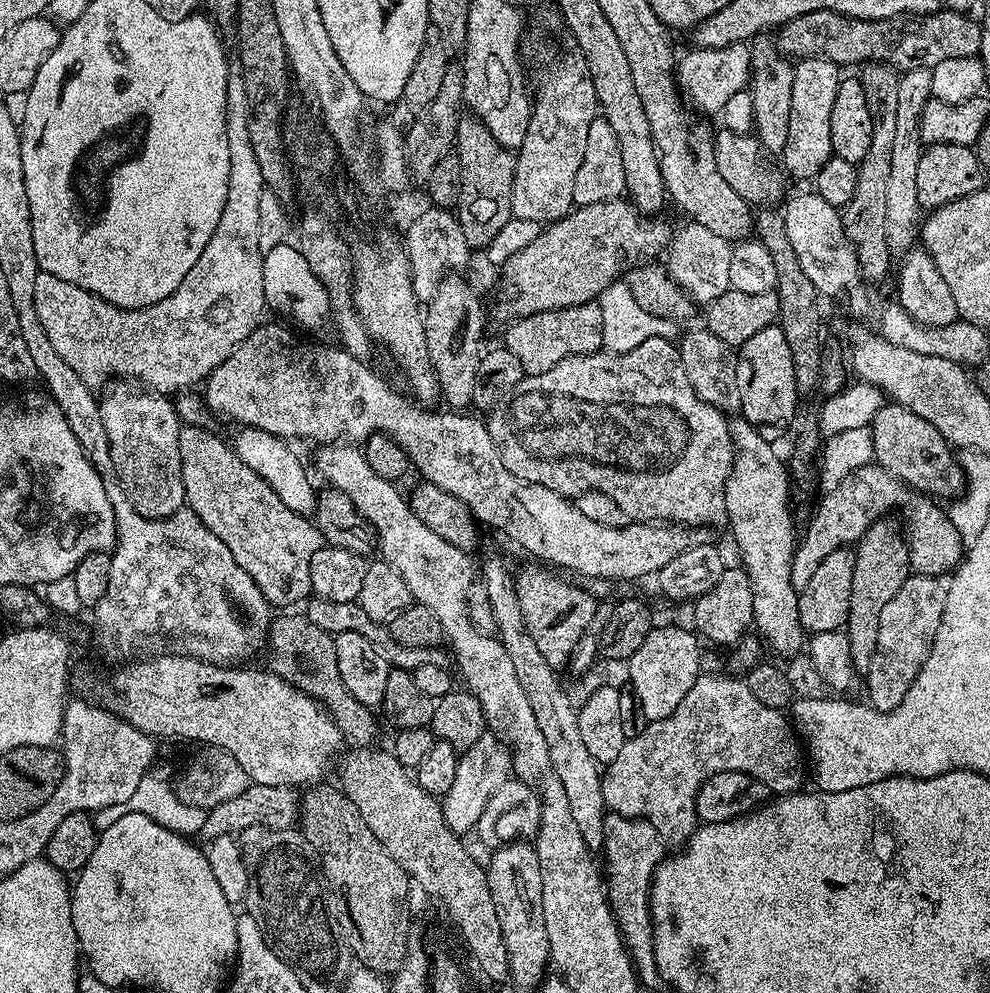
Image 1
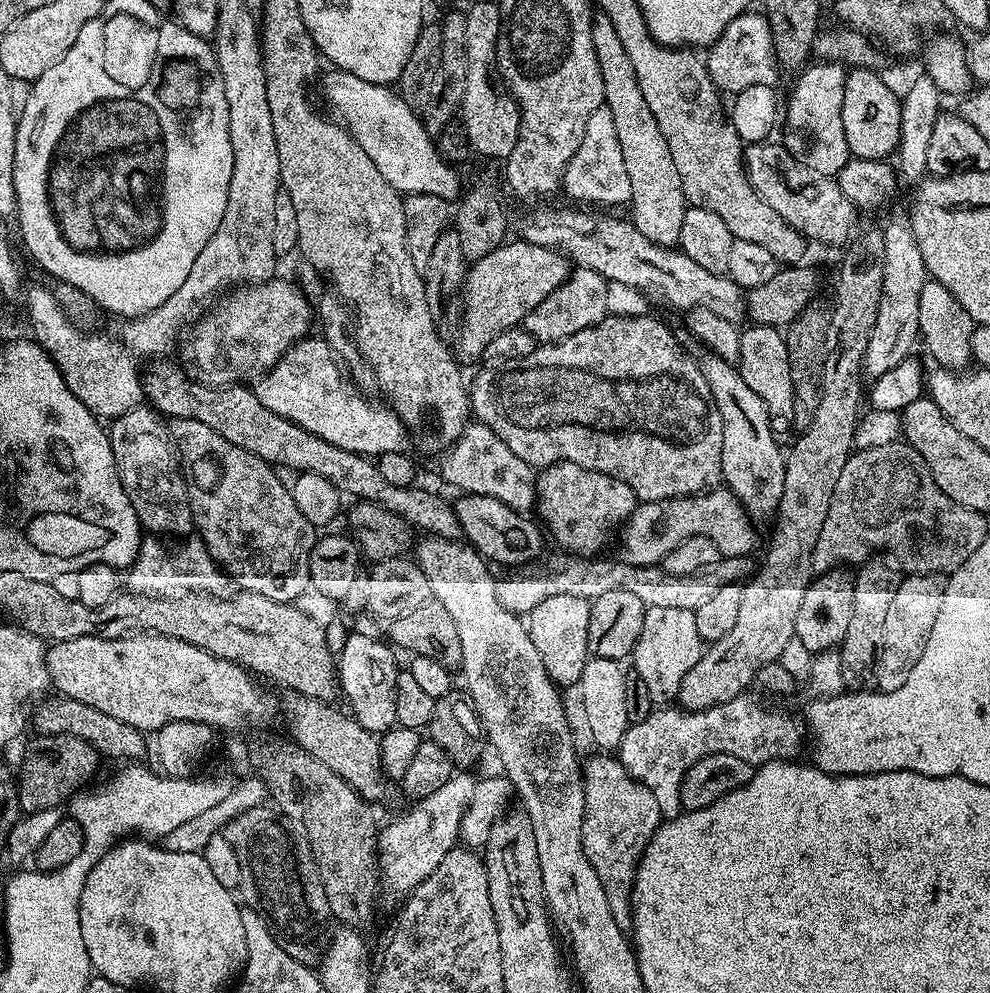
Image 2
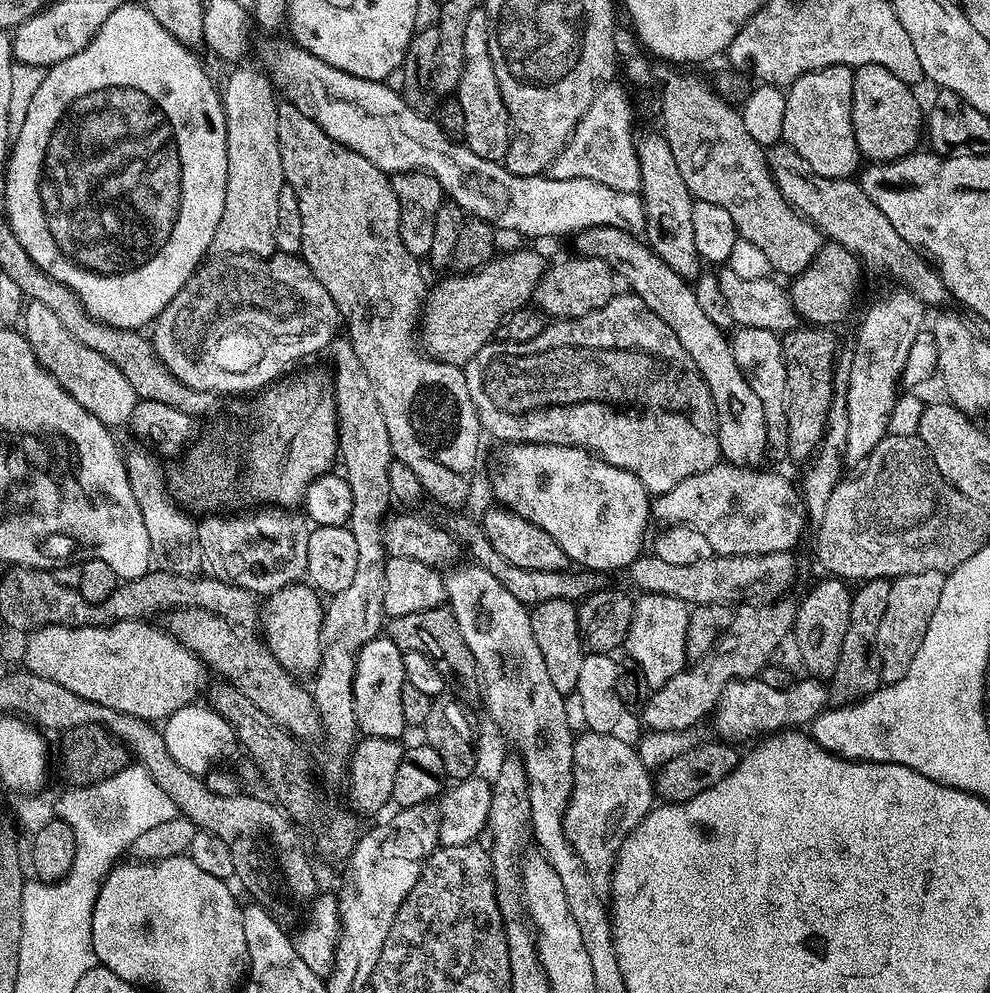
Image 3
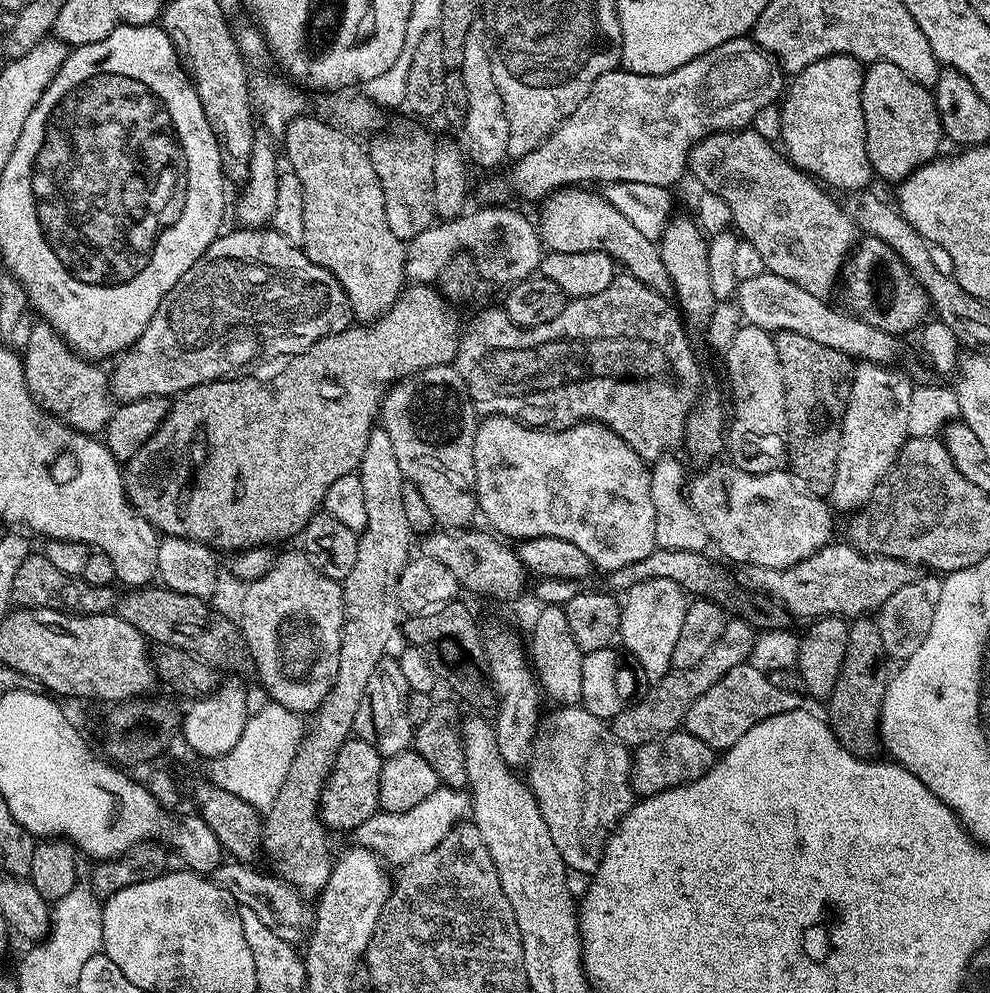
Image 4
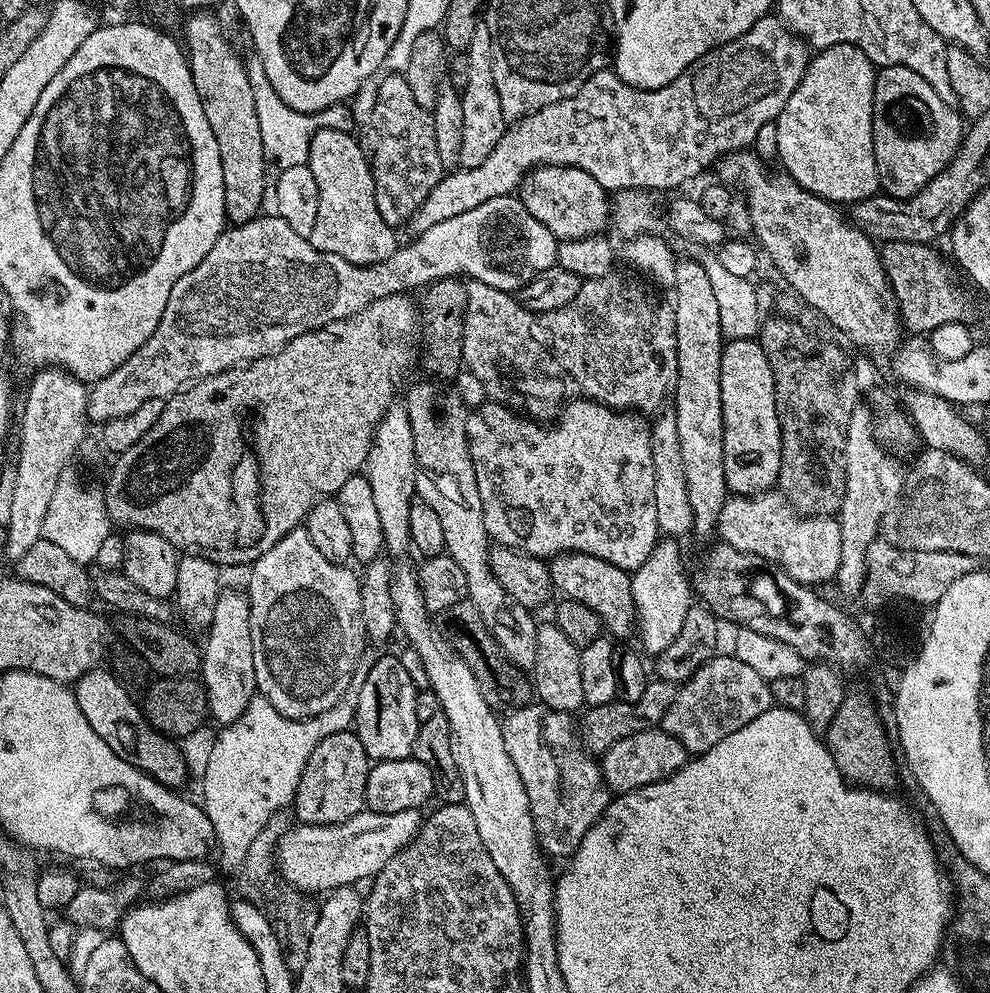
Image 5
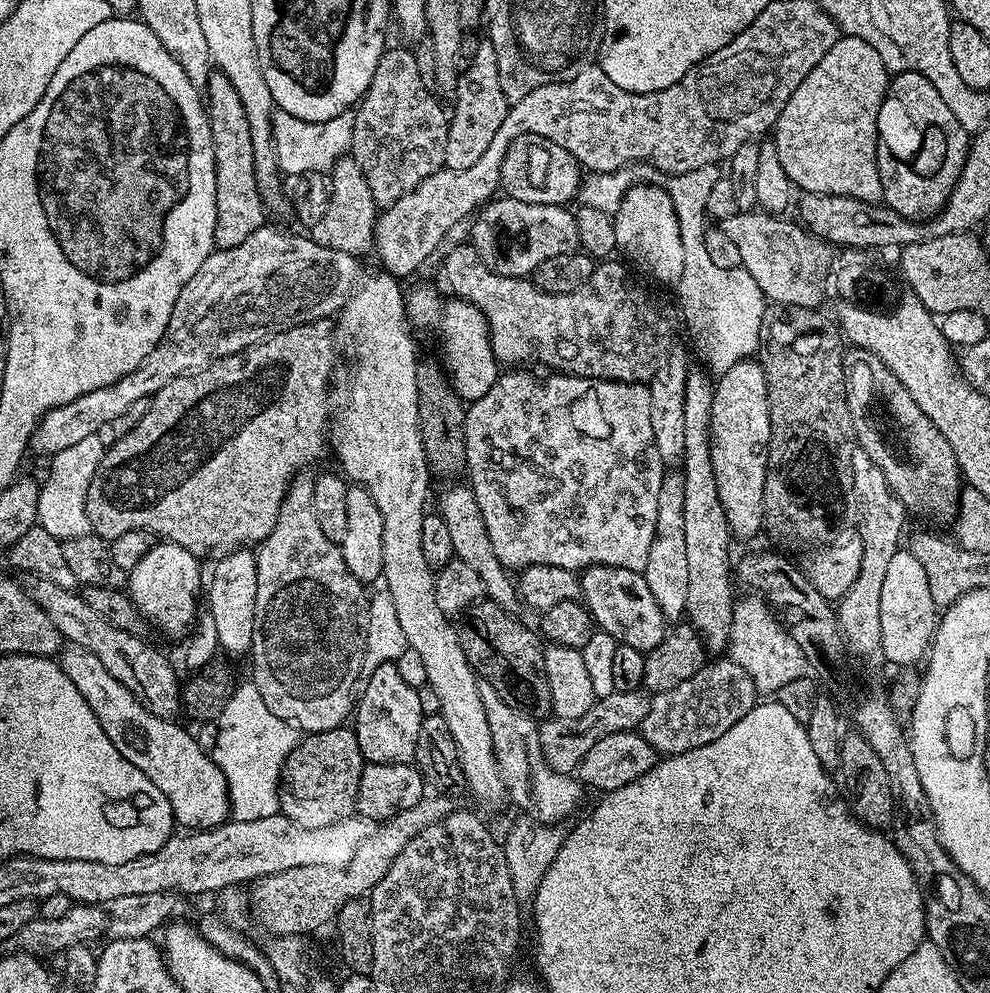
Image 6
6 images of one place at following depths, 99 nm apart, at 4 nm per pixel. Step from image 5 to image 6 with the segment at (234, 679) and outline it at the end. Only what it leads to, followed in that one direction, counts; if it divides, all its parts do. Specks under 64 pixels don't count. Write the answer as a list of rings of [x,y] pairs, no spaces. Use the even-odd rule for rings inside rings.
[[[241,550],[231,552],[215,561],[212,581],[206,584],[206,610],[214,618],[214,626],[218,629],[220,652],[229,652],[232,656],[251,653],[254,638],[254,602],[258,598],[258,566],[256,552]]]

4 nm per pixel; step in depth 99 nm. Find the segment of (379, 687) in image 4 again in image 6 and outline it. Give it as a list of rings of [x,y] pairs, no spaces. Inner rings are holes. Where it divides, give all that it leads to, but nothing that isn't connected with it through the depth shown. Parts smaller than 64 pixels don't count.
[[[395,663],[383,664],[367,673],[354,704],[354,731],[365,761],[370,764],[413,763],[418,746],[418,726],[422,726],[424,718],[416,689],[406,686]]]

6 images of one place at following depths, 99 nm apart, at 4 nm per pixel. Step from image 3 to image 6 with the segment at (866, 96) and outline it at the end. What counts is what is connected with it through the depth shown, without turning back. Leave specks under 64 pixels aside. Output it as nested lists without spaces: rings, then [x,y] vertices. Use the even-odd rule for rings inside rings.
[[[897,72],[888,81],[888,96],[878,110],[878,142],[876,143],[876,161],[878,178],[882,178],[883,203],[908,220],[927,220],[937,216],[944,209],[958,178],[962,166],[968,157],[970,134],[954,118],[950,106],[938,98],[938,90],[926,82],[926,78],[917,72]]]

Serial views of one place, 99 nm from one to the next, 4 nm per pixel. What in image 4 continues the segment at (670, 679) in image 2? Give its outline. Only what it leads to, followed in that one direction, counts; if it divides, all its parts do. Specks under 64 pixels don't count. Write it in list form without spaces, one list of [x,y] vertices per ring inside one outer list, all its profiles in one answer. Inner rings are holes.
[[[650,578],[646,582],[638,582],[638,586],[630,586],[630,590],[623,593],[622,603],[620,605],[620,631],[618,633],[619,639],[622,641],[624,639],[624,644],[628,647],[628,652],[633,661],[638,665],[641,673],[645,677],[649,676],[649,681],[655,682],[660,680],[666,673],[672,668],[672,659],[674,658],[674,642],[678,642],[678,634],[682,631],[682,622],[686,618],[686,610],[690,603],[689,597],[686,595],[683,588],[678,586],[678,582],[670,582],[670,578]]]

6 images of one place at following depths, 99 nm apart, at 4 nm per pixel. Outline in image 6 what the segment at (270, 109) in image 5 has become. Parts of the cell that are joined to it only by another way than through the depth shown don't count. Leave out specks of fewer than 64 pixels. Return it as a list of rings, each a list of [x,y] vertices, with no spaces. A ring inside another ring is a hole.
[[[279,110],[272,114],[272,149],[276,151],[278,166],[284,176],[307,172],[331,173],[338,161],[351,153],[354,138],[355,111],[349,110],[326,122],[306,122]]]

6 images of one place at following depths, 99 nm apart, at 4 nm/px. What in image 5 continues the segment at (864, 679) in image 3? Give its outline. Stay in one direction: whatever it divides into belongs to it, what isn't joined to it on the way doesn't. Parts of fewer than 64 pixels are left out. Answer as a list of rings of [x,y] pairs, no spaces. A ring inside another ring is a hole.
[[[849,691],[838,707],[826,731],[826,743],[838,770],[849,785],[888,792],[896,784],[896,760],[892,757],[894,744],[885,721],[881,720],[873,697],[864,692]]]

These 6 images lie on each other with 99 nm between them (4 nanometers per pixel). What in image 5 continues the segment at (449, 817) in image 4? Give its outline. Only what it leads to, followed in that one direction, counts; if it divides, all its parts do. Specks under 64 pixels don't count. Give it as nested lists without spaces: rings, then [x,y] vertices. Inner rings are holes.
[[[402,810],[398,814],[378,814],[359,812],[341,824],[302,824],[289,827],[278,845],[278,867],[280,875],[287,884],[294,885],[305,894],[316,892],[331,893],[337,888],[359,885],[359,880],[374,878],[384,869],[386,862],[401,852],[419,832],[422,823],[421,813],[417,810]]]

